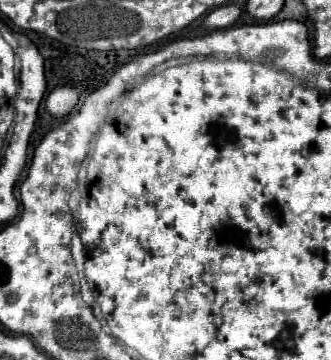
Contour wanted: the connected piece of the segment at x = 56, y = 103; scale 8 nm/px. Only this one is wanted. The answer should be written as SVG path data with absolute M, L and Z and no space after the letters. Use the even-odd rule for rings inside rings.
M60 86L54 88L48 98L46 98L46 110L54 116L54 118L64 118L68 116L78 104L78 94L74 88L70 86Z

